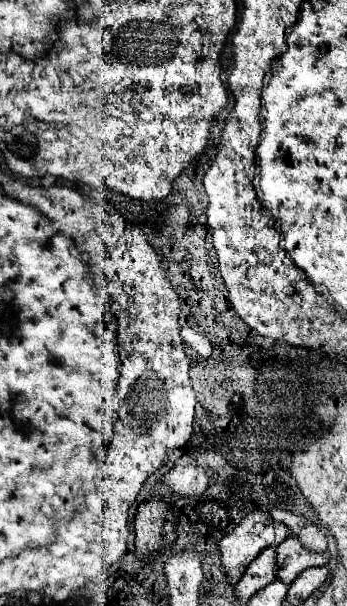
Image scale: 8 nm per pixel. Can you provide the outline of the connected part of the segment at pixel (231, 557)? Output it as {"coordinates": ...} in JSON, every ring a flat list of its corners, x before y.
{"coordinates":[[251,511,237,527,233,533,225,535,221,541,219,541,219,549,221,549,221,561,223,561,223,569,229,577,229,581,235,585,241,575,245,573,247,565,259,555,259,551,267,549,267,547,277,547,279,543,283,543,287,537,291,537,291,529,287,529,283,523,277,523,273,521,273,517,267,513,267,511]]}

